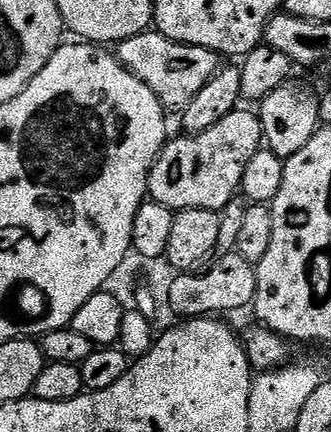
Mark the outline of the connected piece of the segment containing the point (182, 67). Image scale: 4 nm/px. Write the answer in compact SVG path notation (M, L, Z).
M158 31L139 33L135 37L118 42L117 56L119 62L134 77L141 79L141 83L145 83L145 87L149 87L149 91L157 95L157 99L167 111L182 111L195 98L197 91L201 91L201 87L205 87L205 83L209 83L211 76L221 68L220 54L205 47L170 41L164 33Z

